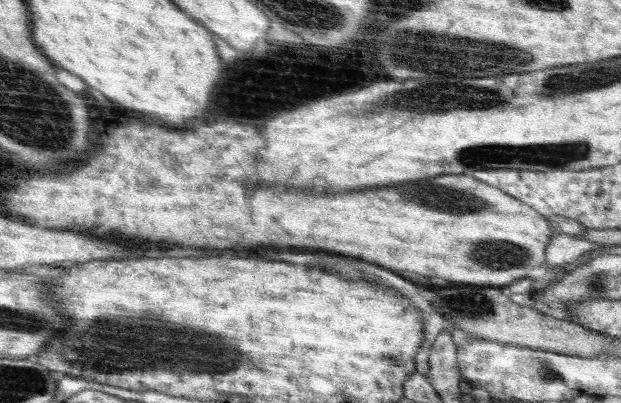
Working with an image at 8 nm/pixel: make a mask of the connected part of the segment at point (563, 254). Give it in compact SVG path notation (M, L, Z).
M555 231L553 237L549 239L543 266L549 268L550 265L567 264L579 259L585 252L593 248L594 243L582 236L573 236Z

